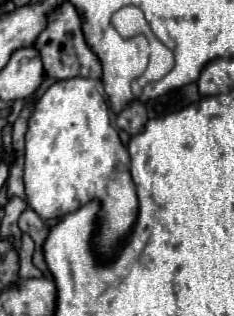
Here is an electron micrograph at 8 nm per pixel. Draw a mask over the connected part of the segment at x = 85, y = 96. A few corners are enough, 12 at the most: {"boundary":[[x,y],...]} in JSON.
{"boundary":[[91,78],[51,84],[25,194],[55,224],[101,200],[109,258],[137,218],[129,152]]}

